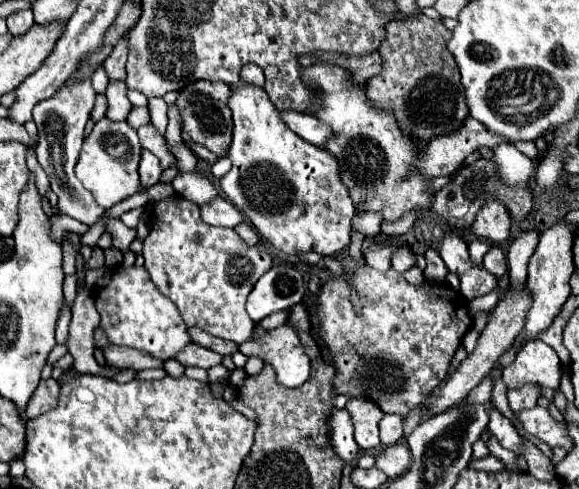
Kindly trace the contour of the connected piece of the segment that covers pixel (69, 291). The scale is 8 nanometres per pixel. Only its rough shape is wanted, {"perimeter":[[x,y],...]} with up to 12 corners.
{"perimeter":[[66,276],[64,300],[72,306],[77,294],[77,276]]}

